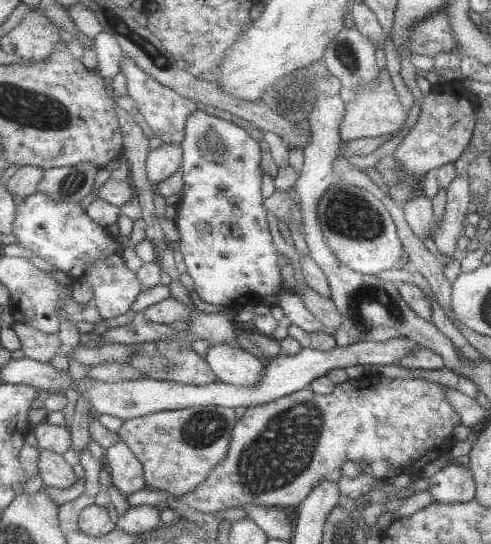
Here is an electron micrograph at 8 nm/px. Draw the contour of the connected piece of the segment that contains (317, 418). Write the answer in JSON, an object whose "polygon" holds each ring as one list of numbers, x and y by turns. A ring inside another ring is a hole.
{"polygon":[[369,373,336,385,331,394,317,394,307,386,267,404,250,406,237,424,228,457,212,470,203,485,183,496,148,487,128,495,129,502,132,506,164,507,175,498,207,516,216,515,225,508,245,509,249,504,296,508,321,481,337,481,343,474,341,466,347,460,360,464,363,471,382,479,419,472,426,464,450,452,455,441,453,428,461,424,456,410,447,402,447,387,424,378,387,378]]}

